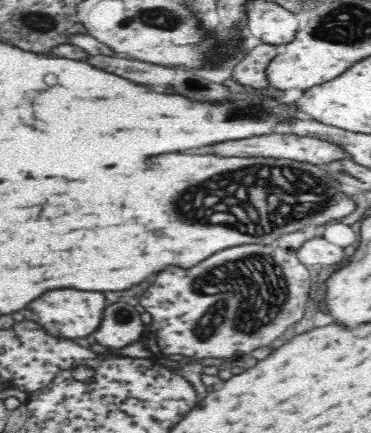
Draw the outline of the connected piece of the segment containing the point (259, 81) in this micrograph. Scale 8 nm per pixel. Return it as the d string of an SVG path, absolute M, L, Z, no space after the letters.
M260 44L256 46L242 62L234 68L234 80L240 86L250 86L254 90L264 90L270 86L268 66L278 58L278 44Z

